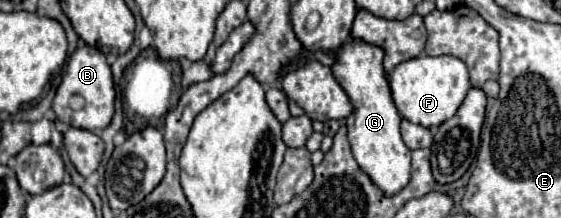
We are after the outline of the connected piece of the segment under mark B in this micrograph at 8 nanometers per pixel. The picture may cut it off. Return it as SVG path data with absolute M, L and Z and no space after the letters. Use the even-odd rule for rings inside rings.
M91 46L77 48L67 62L67 70L63 74L63 80L61 80L55 100L53 100L53 112L55 112L57 120L61 120L67 126L75 126L75 128L103 130L105 126L109 126L109 122L113 118L113 112L115 112L113 104L115 104L115 88L113 88L111 68L105 62L105 54ZM71 96L81 96L85 100L85 106L81 110L73 110L69 106Z

